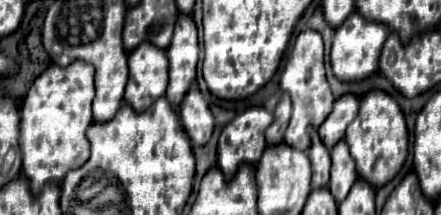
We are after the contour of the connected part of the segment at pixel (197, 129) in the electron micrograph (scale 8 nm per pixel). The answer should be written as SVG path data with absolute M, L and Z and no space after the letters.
M190 88L180 108L180 120L194 146L204 146L214 132L214 116L196 88Z

